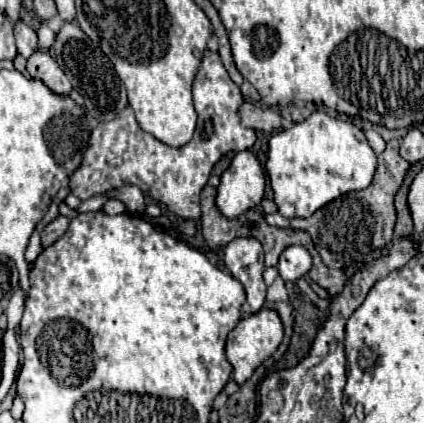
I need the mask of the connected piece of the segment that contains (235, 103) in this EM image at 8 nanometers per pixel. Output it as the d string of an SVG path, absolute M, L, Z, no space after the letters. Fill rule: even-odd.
M206 52L202 66L194 78L192 94L198 122L192 140L180 148L170 148L164 142L156 140L152 134L144 132L138 126L134 110L130 106L120 110L114 120L100 122L92 130L92 140L82 160L84 166L80 166L78 172L70 178L70 194L78 196L80 200L88 200L114 188L134 184L142 190L142 194L154 198L156 202L164 202L176 216L198 220L200 192L208 182L212 166L230 150L240 152L252 148L256 134L254 130L240 126L238 106L244 102L244 98L240 88L230 80L218 52ZM114 156L120 156L122 164L112 166L110 160Z

